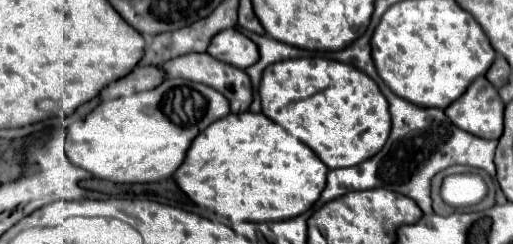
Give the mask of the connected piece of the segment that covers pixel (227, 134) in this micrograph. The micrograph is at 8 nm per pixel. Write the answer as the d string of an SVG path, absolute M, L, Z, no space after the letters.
M229 114L195 138L183 168L175 172L179 188L199 206L233 222L275 222L307 212L327 184L329 168L313 150L265 114Z

